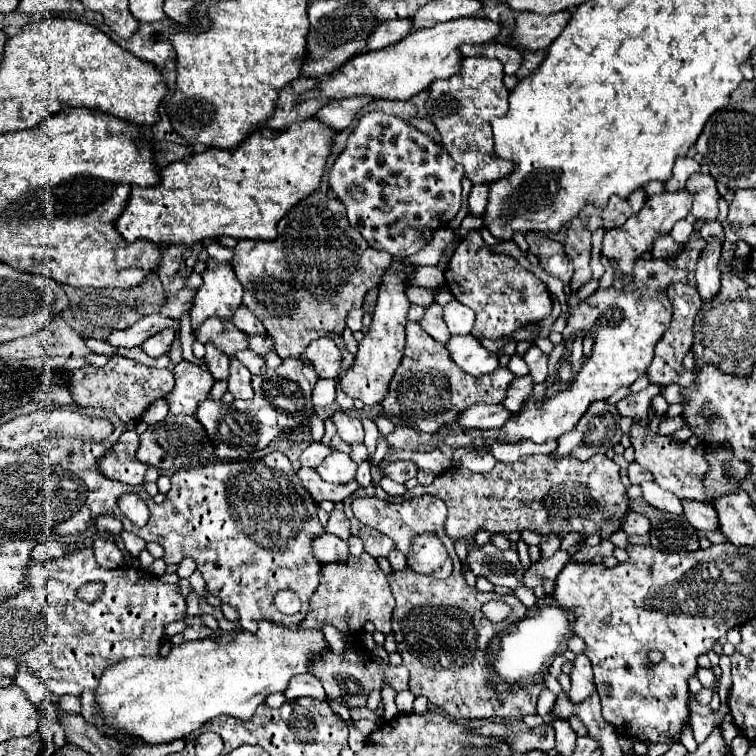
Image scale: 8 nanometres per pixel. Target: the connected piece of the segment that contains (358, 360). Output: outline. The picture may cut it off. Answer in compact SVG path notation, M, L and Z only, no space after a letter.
M393 259L391 269L383 275L369 331L365 333L363 341L359 343L359 351L355 355L355 365L351 369L347 369L341 377L343 391L353 399L361 399L365 405L377 405L387 397L391 377L403 357L405 325L407 325L407 309L409 309L409 301L405 295L405 291L407 291L405 279L409 279L409 275L403 275L403 269L405 269L403 259Z

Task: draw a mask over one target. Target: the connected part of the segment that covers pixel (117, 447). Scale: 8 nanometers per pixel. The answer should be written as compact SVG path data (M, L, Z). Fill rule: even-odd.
M131 429L119 437L119 441L107 449L107 453L97 461L97 469L113 481L121 481L127 485L141 485L149 465L143 465L135 457L135 449L139 447L139 435Z

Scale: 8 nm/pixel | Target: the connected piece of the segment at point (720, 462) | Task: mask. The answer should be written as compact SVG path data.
M727 443L707 445L705 459L711 465L703 477L707 501L729 493L739 493L739 485L749 475L751 465L747 461L737 459Z

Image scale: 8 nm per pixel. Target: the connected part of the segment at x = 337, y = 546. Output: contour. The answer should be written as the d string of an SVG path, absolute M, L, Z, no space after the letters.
M331 533L317 535L313 539L311 547L313 547L313 555L319 563L333 563L333 561L343 561L349 557L347 543Z

